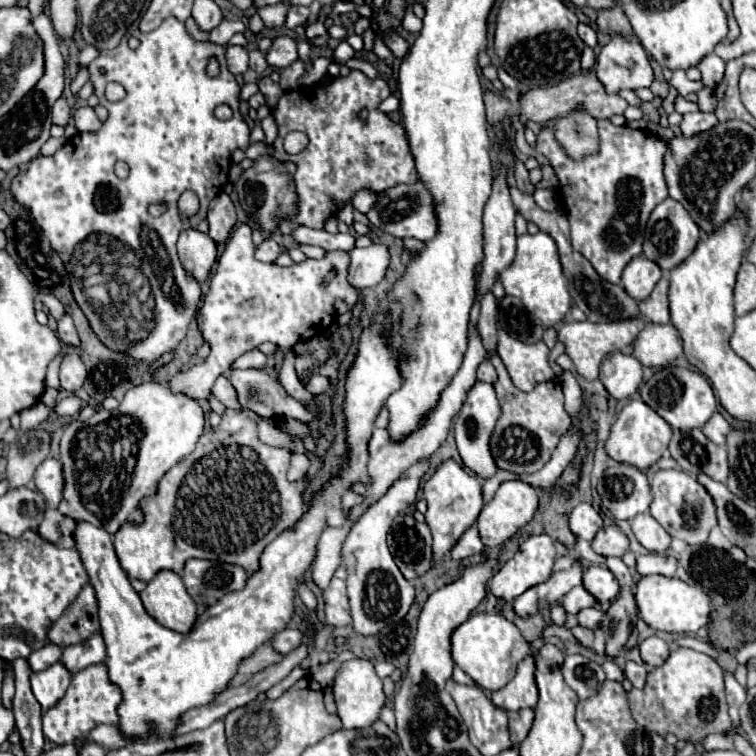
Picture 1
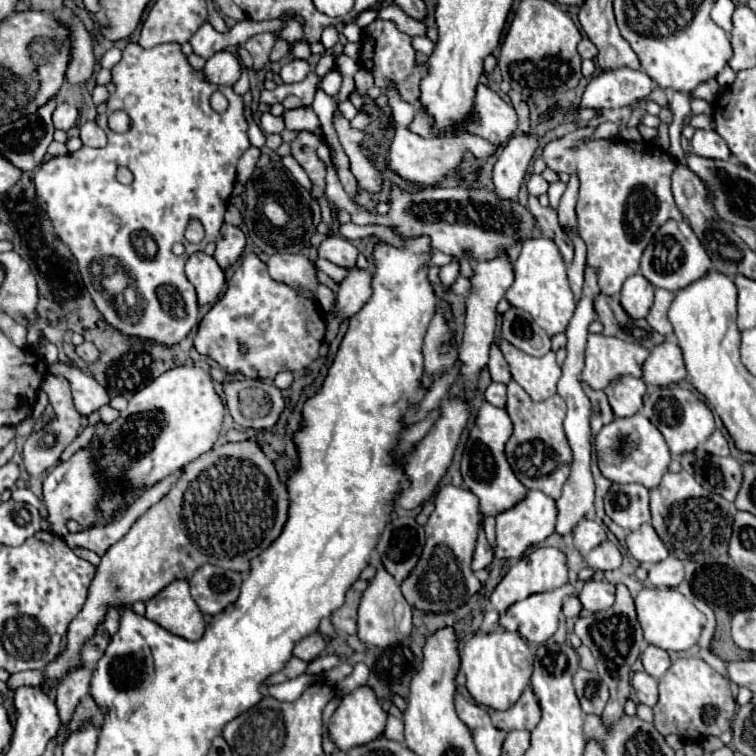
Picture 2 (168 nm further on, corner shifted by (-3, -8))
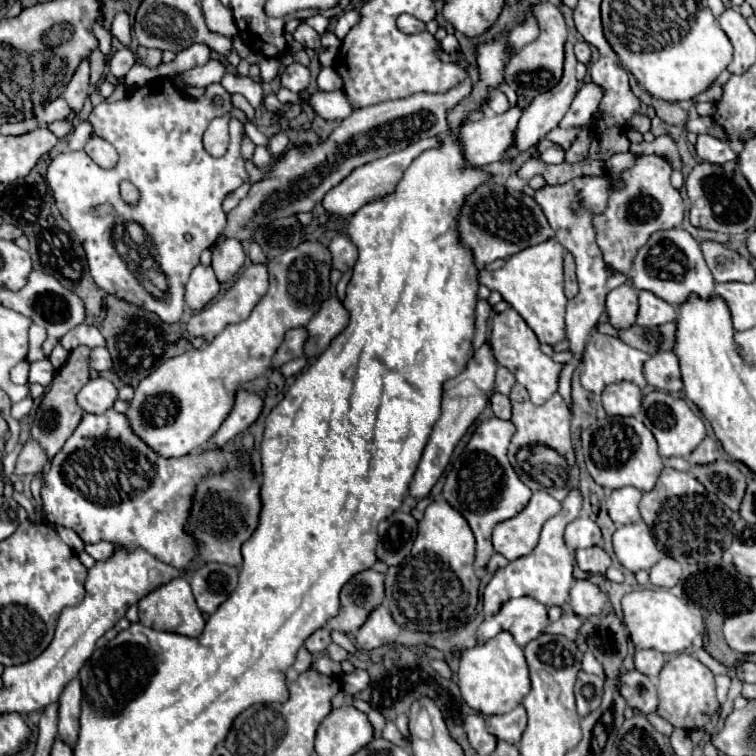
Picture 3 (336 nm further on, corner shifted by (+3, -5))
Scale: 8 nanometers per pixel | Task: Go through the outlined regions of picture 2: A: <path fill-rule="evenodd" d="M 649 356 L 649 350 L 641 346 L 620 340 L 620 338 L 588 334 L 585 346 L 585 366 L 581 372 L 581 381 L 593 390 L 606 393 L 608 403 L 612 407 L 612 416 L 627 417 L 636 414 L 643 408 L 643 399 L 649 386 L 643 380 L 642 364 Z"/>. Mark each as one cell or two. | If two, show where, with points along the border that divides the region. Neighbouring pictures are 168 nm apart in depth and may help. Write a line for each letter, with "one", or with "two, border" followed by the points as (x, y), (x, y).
A: two, border (642, 377), (629, 374), (619, 375), (604, 390)

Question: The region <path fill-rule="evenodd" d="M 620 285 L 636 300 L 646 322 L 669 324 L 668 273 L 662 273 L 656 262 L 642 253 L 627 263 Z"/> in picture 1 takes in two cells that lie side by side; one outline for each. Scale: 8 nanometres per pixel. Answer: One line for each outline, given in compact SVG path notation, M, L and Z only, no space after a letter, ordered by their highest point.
M641 253L627 263L622 272L620 285L639 303L651 295L662 275L658 264Z
M664 273L659 282L657 282L653 292L651 292L651 295L638 303L641 315L646 322L663 325L670 323L669 286L668 273Z

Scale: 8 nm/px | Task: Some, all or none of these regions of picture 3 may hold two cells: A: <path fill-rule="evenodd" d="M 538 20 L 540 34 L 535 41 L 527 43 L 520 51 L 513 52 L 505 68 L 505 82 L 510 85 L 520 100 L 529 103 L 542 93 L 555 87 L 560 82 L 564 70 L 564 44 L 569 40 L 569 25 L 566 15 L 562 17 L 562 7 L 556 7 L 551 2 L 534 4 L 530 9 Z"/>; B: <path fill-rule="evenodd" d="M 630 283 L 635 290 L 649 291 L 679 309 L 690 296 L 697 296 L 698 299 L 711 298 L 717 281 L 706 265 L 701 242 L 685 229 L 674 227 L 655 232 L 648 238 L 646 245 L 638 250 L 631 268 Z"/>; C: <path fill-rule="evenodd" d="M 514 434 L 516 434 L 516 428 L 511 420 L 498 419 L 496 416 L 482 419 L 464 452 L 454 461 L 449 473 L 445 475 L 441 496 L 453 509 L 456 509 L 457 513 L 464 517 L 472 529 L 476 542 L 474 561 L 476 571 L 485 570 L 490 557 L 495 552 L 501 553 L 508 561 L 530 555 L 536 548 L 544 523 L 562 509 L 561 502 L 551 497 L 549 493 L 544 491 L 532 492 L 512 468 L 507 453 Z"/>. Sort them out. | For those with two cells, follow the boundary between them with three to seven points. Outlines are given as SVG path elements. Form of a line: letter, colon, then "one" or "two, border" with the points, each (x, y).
A: one
B: one
C: two, border (533, 492), (527, 503), (515, 515), (502, 520), (492, 530), (491, 543), (495, 551)

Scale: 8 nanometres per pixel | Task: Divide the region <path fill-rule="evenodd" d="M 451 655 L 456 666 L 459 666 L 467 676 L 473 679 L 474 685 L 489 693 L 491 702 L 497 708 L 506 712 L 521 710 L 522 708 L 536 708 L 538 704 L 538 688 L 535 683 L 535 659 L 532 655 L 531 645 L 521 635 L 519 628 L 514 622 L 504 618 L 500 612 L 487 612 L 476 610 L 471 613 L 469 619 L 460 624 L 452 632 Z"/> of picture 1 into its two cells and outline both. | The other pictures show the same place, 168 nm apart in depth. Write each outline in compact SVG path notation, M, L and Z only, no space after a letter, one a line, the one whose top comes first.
M476 610L471 613L469 619L463 624L460 624L454 632L452 632L452 648L451 655L456 666L459 666L467 676L473 679L474 685L482 688L483 691L496 692L504 688L515 677L518 664L532 655L531 645L528 640L521 635L519 628L514 622L510 622L504 618L500 612L487 612L486 610Z
M529 655L518 664L515 677L504 688L489 692L491 702L506 712L536 708L538 688L535 683L535 659Z

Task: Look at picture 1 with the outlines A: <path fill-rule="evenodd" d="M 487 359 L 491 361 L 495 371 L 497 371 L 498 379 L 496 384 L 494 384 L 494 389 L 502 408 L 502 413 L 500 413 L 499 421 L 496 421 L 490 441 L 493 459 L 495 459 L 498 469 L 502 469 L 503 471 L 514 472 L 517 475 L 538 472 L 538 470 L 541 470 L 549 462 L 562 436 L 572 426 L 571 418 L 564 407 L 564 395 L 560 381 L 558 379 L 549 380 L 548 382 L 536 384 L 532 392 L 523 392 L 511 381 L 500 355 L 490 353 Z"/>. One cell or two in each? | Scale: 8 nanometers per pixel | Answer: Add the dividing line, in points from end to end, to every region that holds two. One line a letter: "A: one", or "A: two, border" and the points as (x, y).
A: one

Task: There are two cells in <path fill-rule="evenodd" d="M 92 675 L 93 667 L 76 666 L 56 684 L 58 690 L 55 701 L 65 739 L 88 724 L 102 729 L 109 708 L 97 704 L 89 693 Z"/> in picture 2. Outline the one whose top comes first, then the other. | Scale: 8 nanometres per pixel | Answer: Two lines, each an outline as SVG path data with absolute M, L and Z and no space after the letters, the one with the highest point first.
M81 665L70 669L61 681L57 683L56 705L60 715L61 725L72 717L78 701L89 694L93 667Z
M90 693L83 696L83 698L78 701L70 720L66 721L62 726L63 737L68 739L68 737L75 732L86 728L88 724L93 724L96 729L102 729L108 711L109 708L97 704Z

